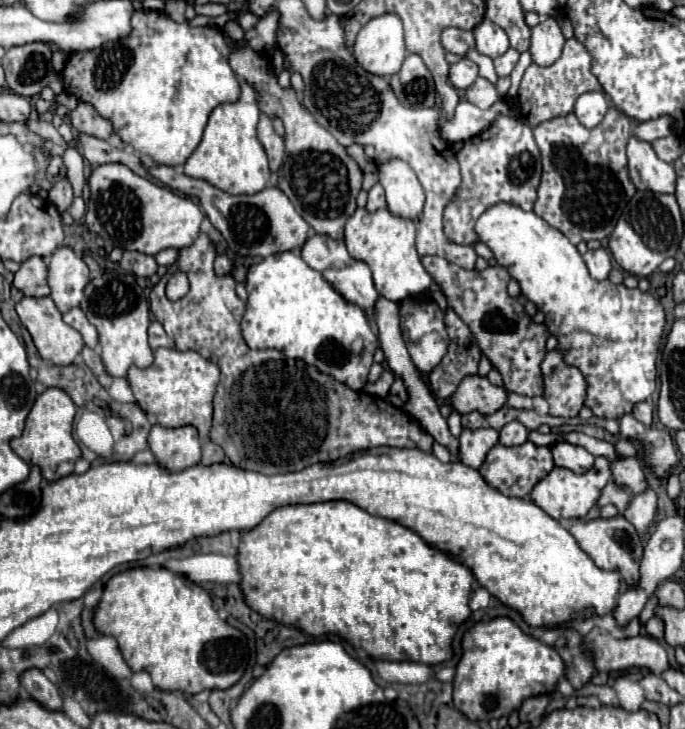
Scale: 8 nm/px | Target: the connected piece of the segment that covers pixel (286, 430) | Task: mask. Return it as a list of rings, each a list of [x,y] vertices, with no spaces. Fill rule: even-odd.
[[[199,234],[199,238],[181,250],[179,260],[169,266],[167,274],[161,282],[151,290],[151,314],[159,320],[167,332],[173,334],[175,346],[179,350],[195,350],[201,356],[209,356],[217,368],[221,370],[221,382],[227,382],[225,390],[213,398],[213,424],[209,432],[209,440],[219,444],[233,466],[243,470],[255,470],[261,474],[287,474],[303,470],[317,462],[333,462],[337,458],[349,456],[357,450],[367,450],[375,446],[395,446],[395,448],[419,448],[431,452],[433,438],[427,434],[415,418],[407,416],[401,408],[395,408],[387,398],[371,396],[367,392],[355,392],[345,384],[337,382],[329,374],[319,372],[315,366],[307,366],[305,362],[287,360],[277,350],[251,350],[243,336],[239,322],[245,312],[245,302],[235,294],[235,278],[233,274],[217,276],[213,272],[213,260],[217,252],[207,234]],[[177,272],[185,272],[191,284],[191,290],[181,300],[167,300],[165,284]]]

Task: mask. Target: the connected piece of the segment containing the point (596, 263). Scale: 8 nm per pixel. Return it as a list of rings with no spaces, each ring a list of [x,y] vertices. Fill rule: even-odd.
[[[599,248],[599,250],[587,250],[583,254],[583,260],[591,272],[591,276],[595,280],[605,280],[611,272],[611,258],[609,258],[609,252],[605,248]]]

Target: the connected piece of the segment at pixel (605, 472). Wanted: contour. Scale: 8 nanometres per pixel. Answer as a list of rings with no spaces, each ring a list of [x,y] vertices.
[[[603,456],[595,458],[595,466],[587,474],[573,474],[567,468],[555,466],[543,480],[539,480],[533,486],[531,498],[537,506],[541,506],[555,520],[583,518],[591,510],[591,506],[597,504],[597,498],[599,498],[603,486],[609,482],[609,478],[611,478],[611,466],[609,466],[609,460],[603,458]]]

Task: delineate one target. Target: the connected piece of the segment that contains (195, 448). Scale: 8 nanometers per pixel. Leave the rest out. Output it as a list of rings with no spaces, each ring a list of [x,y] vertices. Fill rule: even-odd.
[[[155,424],[149,432],[149,446],[157,462],[171,466],[171,470],[185,470],[201,460],[201,442],[195,426],[165,428]]]

